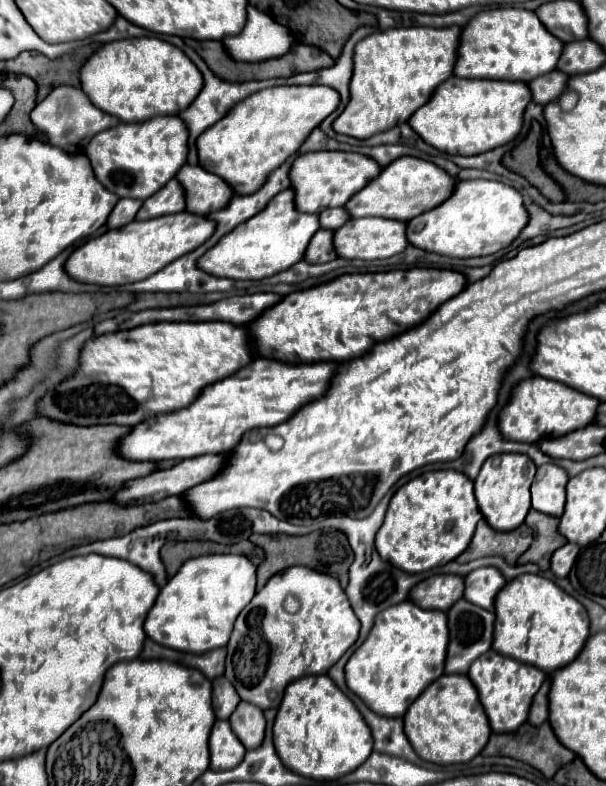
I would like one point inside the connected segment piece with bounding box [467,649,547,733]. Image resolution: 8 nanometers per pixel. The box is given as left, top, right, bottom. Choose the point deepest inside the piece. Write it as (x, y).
(506, 688)

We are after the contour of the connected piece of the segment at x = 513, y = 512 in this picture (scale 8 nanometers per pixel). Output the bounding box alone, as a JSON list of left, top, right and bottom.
[475,453,535,531]

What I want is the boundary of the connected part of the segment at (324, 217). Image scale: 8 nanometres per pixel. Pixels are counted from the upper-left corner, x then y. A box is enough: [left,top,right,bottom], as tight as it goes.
[321,209,351,229]

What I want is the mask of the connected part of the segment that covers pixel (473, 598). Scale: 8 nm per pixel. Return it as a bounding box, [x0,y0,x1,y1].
[465,567,505,611]

